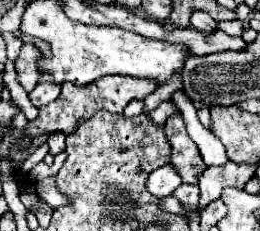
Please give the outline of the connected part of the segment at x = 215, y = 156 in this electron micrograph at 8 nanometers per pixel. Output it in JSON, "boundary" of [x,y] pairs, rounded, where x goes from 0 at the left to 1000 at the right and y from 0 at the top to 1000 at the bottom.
{"boundary":[[[677,394],[662,411],[662,429],[677,437],[700,506],[708,506],[708,532],[715,532],[715,558],[723,558],[723,584],[738,593],[738,610],[762,628],[769,645],[769,671],[785,688],[785,706],[800,723],[831,723],[831,714],[862,714],[877,697],[869,680],[869,645],[854,636],[846,602],[777,550],[777,532],[762,524],[762,498],[754,498],[754,472],[746,455],[731,446],[731,429],[708,420],[700,394]]]}

